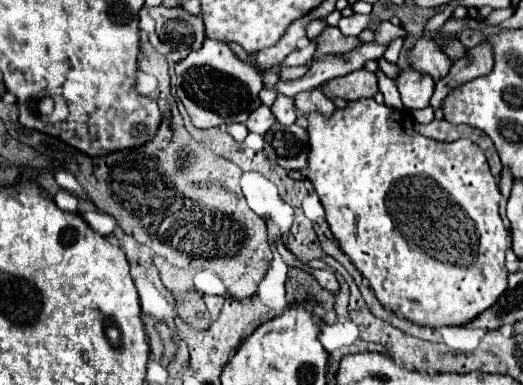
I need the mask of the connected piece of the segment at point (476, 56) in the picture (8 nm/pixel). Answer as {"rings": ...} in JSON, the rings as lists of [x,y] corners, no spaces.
{"rings":[[[483,41],[477,47],[469,49],[465,53],[465,57],[453,61],[449,73],[441,81],[437,81],[435,93],[431,97],[431,107],[437,109],[441,105],[441,101],[443,101],[443,97],[451,89],[467,83],[469,79],[487,75],[487,73],[491,73],[491,69],[493,69],[493,47],[487,41]]]}

